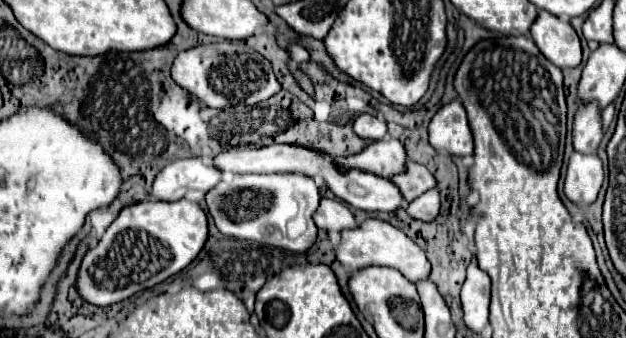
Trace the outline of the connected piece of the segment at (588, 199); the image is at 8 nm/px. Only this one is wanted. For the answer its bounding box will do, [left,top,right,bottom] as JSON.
[565,153,603,205]

